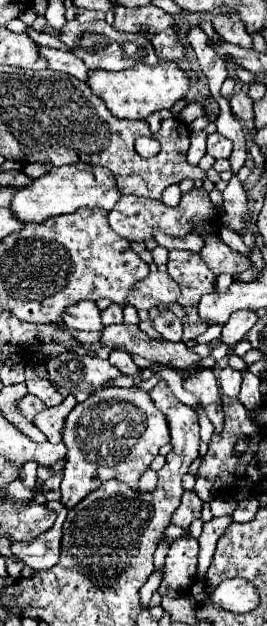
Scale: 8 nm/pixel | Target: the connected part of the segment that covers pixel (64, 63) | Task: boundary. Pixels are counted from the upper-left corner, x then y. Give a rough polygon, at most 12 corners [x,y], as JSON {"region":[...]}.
{"region":[[39,46],[55,72],[87,80],[87,66],[73,52]]}

